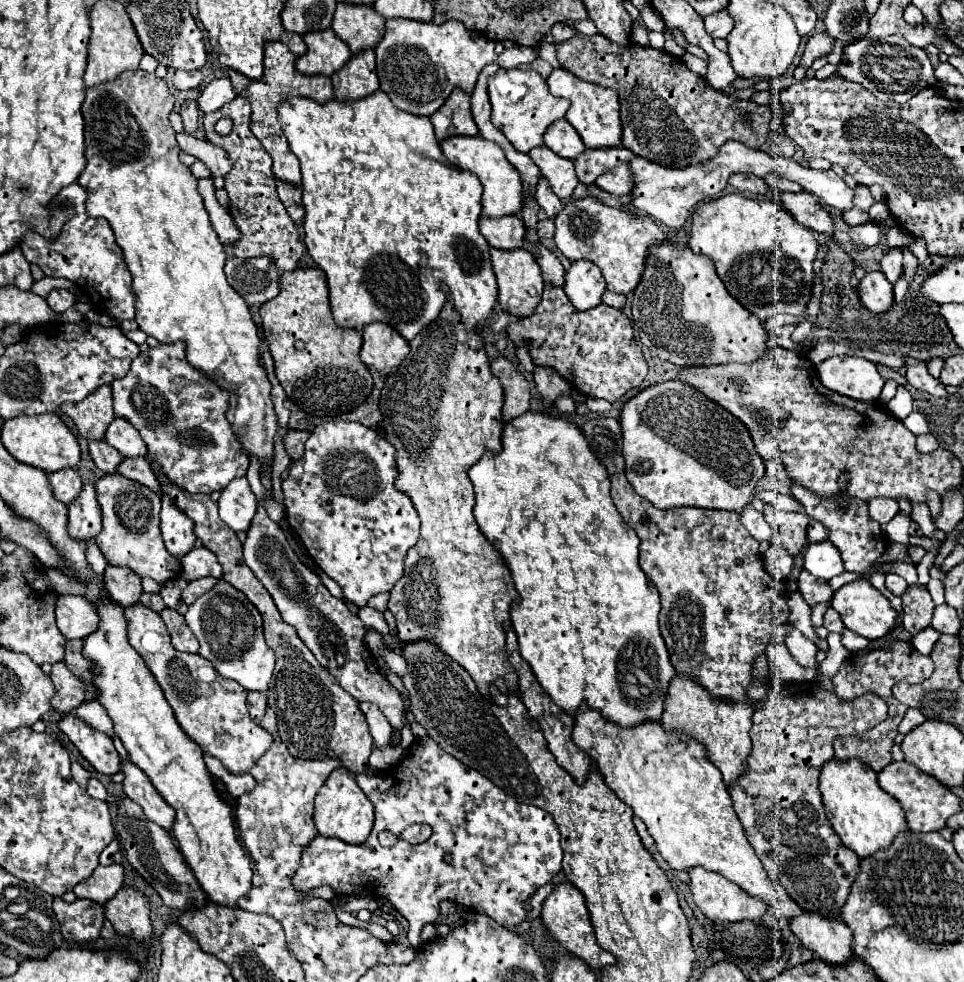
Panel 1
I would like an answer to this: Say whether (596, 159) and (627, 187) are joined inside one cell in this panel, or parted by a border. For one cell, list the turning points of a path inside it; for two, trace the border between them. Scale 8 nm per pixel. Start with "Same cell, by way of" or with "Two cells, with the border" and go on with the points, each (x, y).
Two cells, with the border (595, 183), (597, 178), (600, 178), (601, 174), (604, 174), (606, 171), (613, 170), (614, 167), (622, 163), (630, 164)

